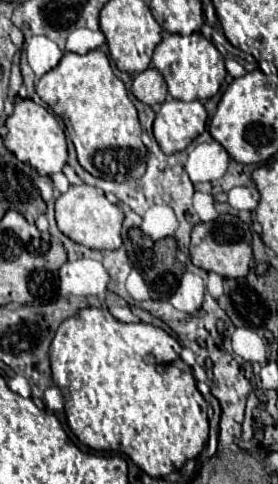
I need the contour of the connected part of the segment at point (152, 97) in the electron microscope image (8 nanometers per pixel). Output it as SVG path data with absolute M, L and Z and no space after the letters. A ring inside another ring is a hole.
M148 68L144 72L140 72L136 78L134 78L134 84L132 84L132 94L152 106L152 108L158 108L164 100L166 100L166 82L162 78L162 74L156 70L156 68Z

